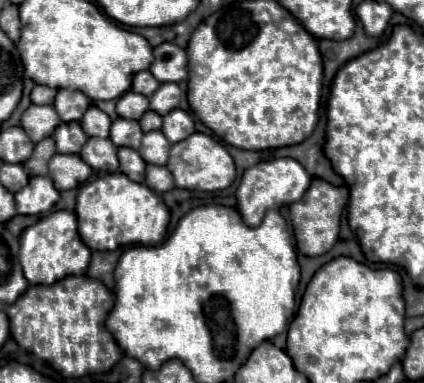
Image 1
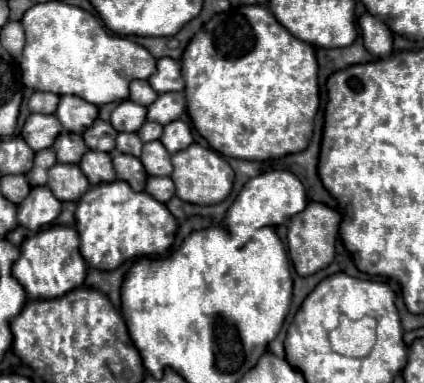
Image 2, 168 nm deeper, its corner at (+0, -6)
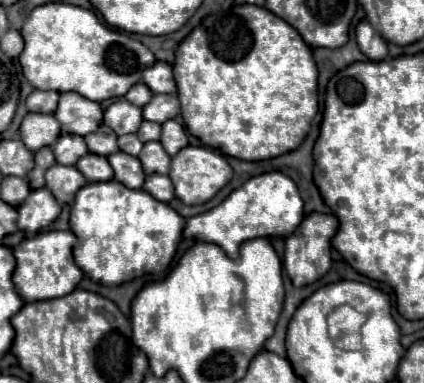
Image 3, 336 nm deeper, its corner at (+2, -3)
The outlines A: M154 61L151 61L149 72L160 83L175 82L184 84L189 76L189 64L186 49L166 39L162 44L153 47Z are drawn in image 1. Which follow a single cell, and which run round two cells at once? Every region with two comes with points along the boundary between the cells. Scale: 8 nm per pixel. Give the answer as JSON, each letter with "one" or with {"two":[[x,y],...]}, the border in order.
{"A":"one"}

